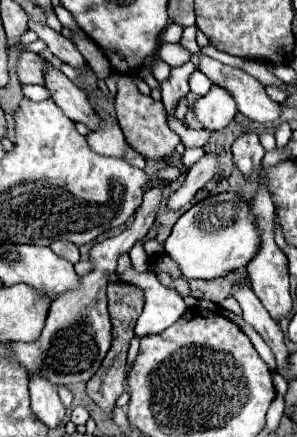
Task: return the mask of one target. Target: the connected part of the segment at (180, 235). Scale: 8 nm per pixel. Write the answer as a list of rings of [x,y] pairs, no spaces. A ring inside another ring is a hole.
[[[222,192],[194,204],[186,214],[182,214],[168,236],[164,250],[170,256],[186,280],[214,280],[226,276],[240,266],[246,266],[260,248],[260,232],[256,228],[254,216],[250,214],[250,204],[240,202],[234,192]]]

